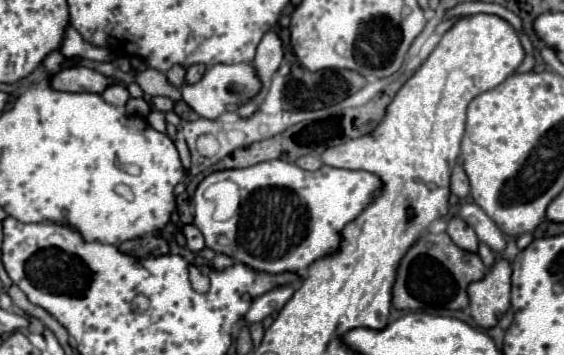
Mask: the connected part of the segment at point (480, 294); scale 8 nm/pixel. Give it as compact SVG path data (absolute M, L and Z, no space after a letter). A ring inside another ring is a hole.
M498 260L480 282L468 286L472 320L480 328L492 328L510 308L510 276L508 260Z

